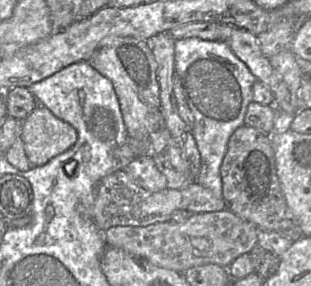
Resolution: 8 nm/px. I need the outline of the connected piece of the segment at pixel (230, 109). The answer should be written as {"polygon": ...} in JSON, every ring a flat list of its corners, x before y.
{"polygon":[[197,37,177,39,174,42,174,70,183,87,186,103,193,114,191,131,200,153,200,170,196,182,222,198,220,166,232,133,244,124,247,106,252,101,252,86,257,78,248,66,235,55,226,41,203,40]]}

